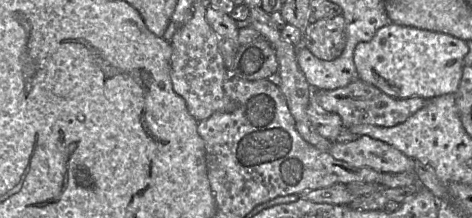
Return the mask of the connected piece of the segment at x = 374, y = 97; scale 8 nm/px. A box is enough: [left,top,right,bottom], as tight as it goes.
[311,78,428,129]

